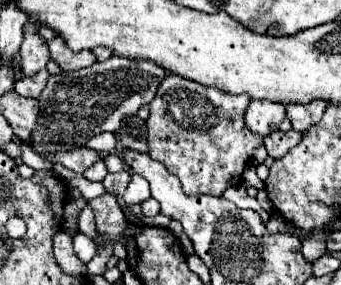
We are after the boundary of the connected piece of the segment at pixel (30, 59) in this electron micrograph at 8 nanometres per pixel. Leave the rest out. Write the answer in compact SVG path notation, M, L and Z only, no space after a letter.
M29 18L29 26L25 30L25 40L21 44L21 74L33 76L39 70L43 70L49 62L49 50L41 36L37 36L39 24L35 18Z

